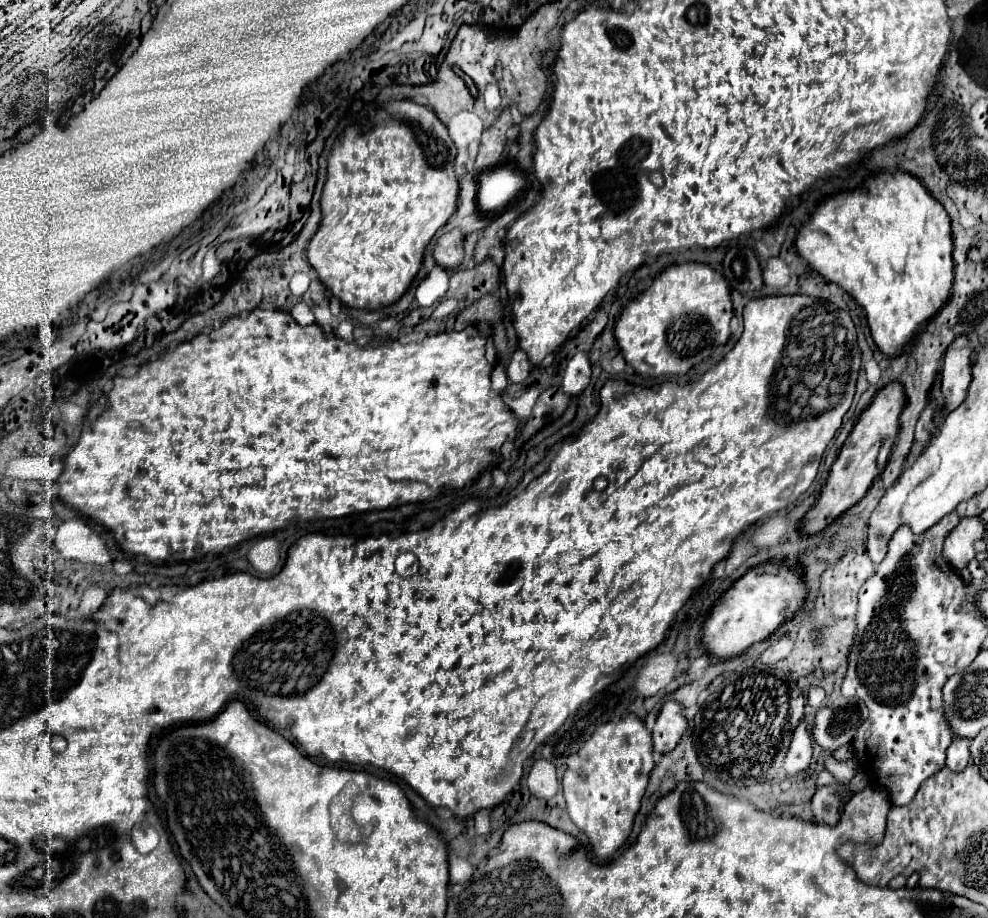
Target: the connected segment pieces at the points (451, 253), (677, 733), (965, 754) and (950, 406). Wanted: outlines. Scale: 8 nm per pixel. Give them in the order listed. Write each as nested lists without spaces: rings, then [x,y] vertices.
[[[452,229],[450,233],[444,233],[436,247],[434,247],[434,259],[444,269],[454,269],[464,259],[464,235],[460,229]]]
[[[666,701],[658,719],[656,719],[656,725],[652,729],[654,753],[664,755],[664,753],[672,751],[678,745],[686,727],[688,727],[688,721],[684,719],[682,705],[678,705],[676,701]]]
[[[956,737],[952,741],[952,745],[948,747],[948,757],[946,757],[946,765],[952,769],[952,771],[962,771],[966,769],[966,765],[970,763],[970,751],[968,751],[968,745],[970,745],[970,739],[962,739],[962,737]]]
[[[950,347],[942,365],[942,393],[946,397],[944,415],[954,411],[966,397],[966,389],[972,381],[972,347]]]

